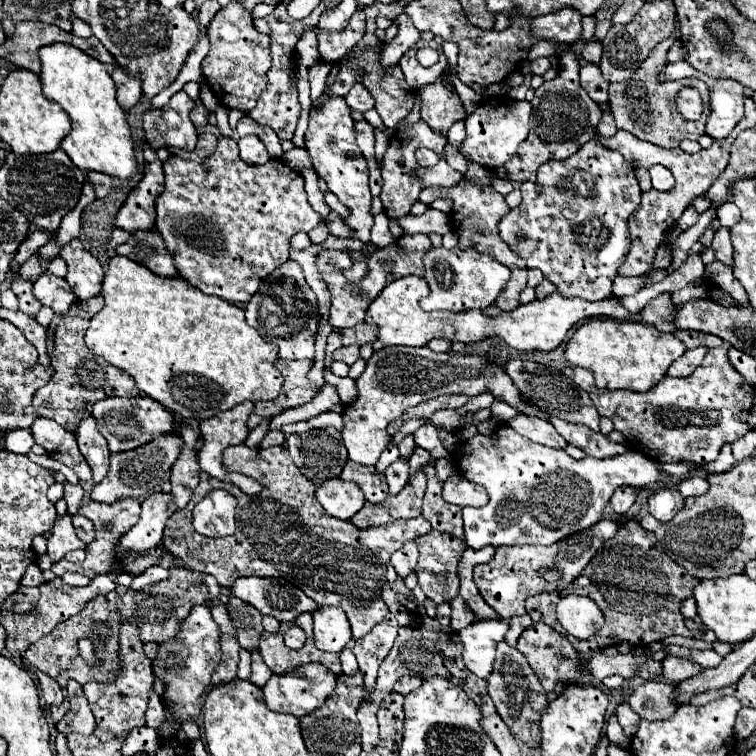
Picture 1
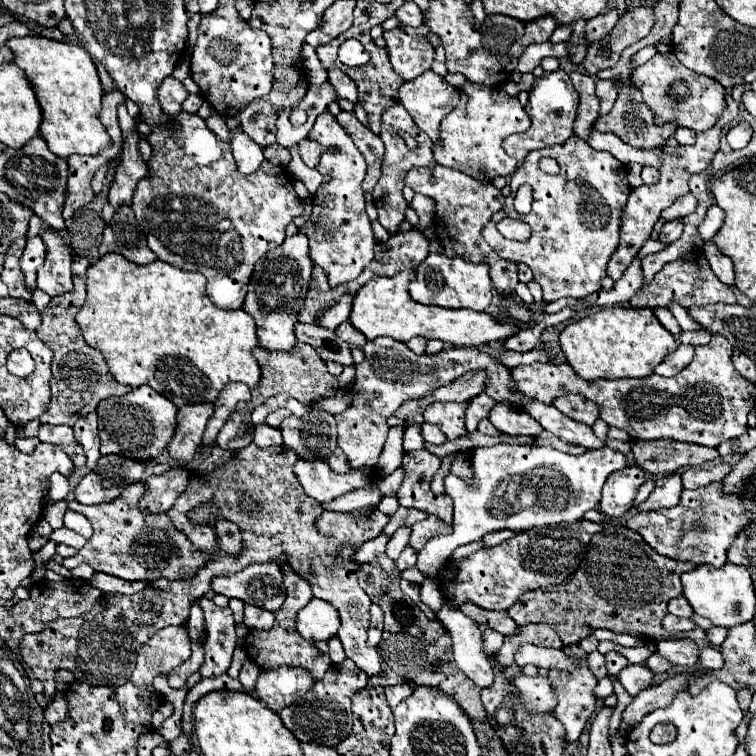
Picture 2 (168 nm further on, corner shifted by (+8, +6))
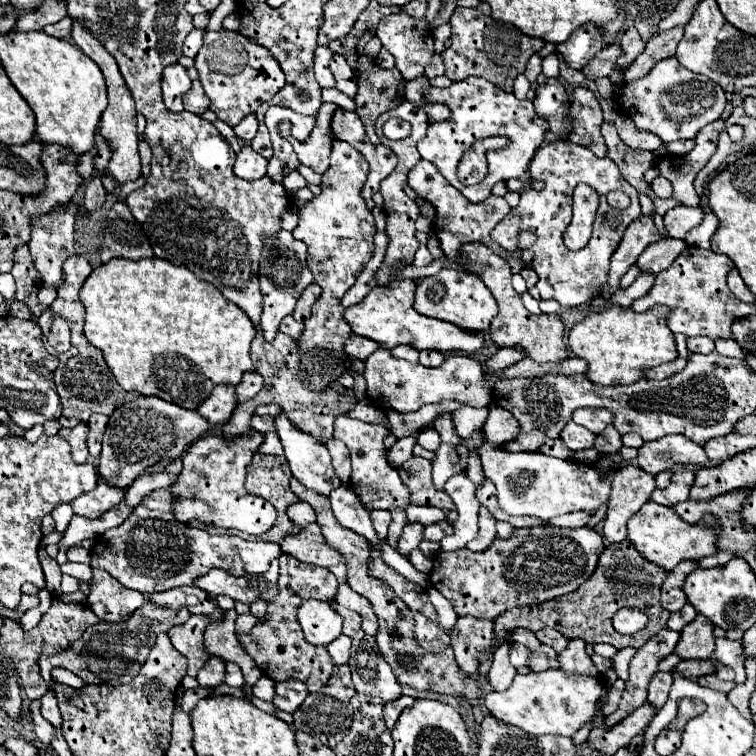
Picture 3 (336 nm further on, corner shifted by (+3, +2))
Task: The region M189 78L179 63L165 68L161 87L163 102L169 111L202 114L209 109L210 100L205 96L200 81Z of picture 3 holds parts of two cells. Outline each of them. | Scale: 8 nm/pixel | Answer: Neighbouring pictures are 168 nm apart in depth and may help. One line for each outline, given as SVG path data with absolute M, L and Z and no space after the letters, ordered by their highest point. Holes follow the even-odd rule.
M179 63L165 68L162 75L161 87L163 102L169 111L174 113L184 112L182 99L192 86L192 81L189 78L186 69Z
M199 80L192 81L192 86L185 96L182 103L184 112L202 114L209 109L210 100L205 96L204 90Z

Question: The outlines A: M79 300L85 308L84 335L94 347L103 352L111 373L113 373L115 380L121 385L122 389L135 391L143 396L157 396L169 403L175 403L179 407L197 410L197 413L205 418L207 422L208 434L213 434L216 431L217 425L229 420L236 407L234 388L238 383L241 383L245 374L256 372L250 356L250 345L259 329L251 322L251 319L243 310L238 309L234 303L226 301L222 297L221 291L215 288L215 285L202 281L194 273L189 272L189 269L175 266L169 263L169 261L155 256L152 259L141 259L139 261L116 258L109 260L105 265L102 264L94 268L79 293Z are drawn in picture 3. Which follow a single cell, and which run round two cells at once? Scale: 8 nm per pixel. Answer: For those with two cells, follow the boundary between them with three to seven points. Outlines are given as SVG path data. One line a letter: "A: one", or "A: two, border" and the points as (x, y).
A: two, border (234, 387), (229, 384), (219, 384), (197, 409)

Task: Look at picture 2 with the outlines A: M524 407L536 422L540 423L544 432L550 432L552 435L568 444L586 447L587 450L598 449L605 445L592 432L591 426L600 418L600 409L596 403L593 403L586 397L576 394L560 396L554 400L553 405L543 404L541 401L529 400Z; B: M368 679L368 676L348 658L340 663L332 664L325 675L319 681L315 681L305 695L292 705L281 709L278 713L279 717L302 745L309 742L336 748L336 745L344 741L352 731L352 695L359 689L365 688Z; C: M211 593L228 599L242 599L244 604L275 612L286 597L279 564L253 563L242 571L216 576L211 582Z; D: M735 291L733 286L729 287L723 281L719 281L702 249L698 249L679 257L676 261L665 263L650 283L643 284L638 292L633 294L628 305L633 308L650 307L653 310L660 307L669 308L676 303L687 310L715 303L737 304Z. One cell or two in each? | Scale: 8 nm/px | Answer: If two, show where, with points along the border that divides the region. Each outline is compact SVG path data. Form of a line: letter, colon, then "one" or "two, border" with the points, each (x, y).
A: two, border (552, 405), (566, 416), (590, 426)
B: one
C: one
D: one

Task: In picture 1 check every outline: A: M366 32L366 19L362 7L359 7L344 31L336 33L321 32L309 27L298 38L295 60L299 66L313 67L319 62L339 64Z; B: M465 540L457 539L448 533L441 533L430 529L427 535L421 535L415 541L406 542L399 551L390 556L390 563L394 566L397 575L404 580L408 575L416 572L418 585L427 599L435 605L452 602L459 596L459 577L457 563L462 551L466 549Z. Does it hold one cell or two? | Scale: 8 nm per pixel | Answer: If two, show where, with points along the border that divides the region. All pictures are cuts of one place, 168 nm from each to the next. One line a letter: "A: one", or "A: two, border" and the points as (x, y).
A: two, border (317, 30), (316, 46), (321, 61)
B: two, border (415, 541), (418, 550), (416, 571)

